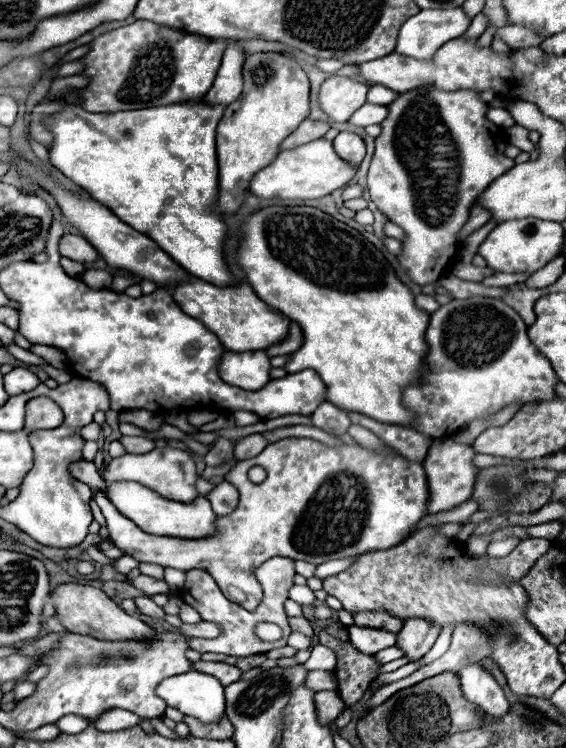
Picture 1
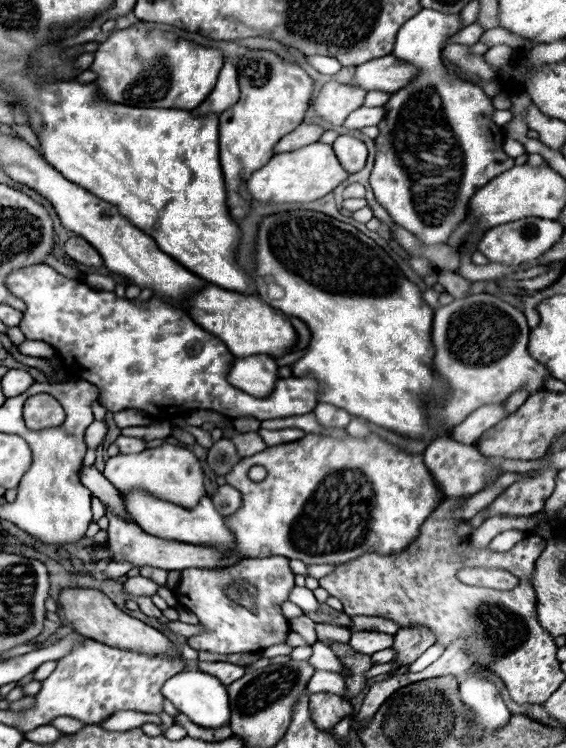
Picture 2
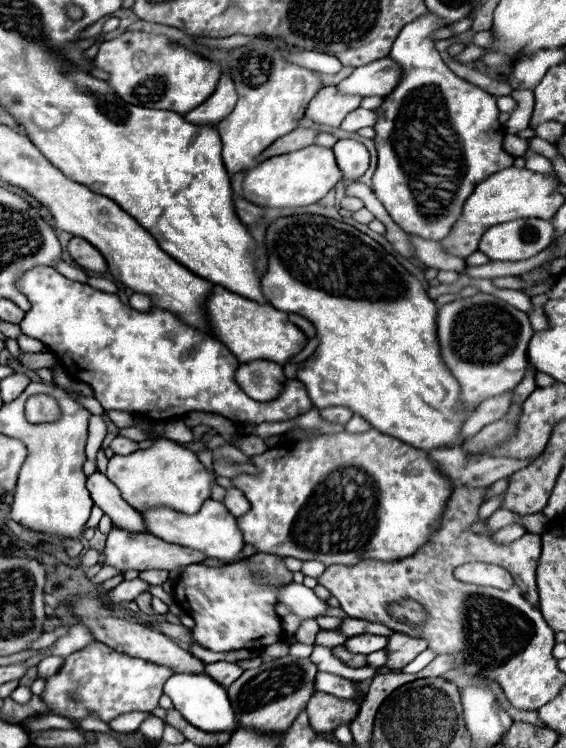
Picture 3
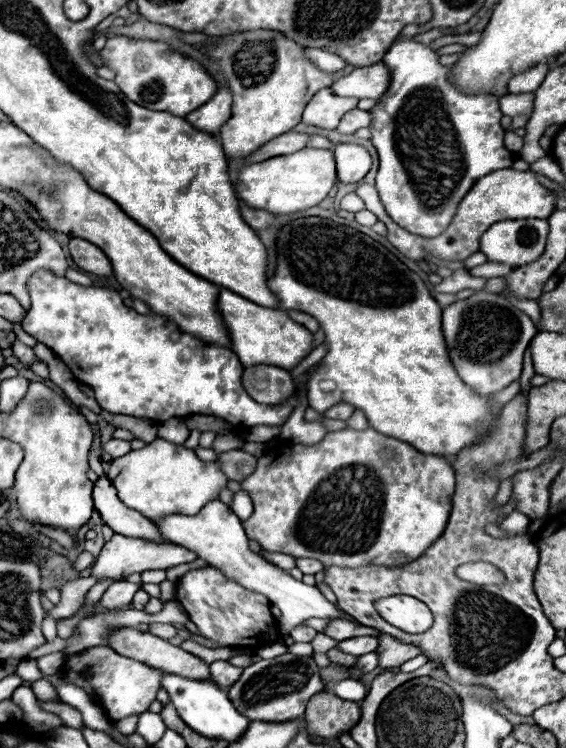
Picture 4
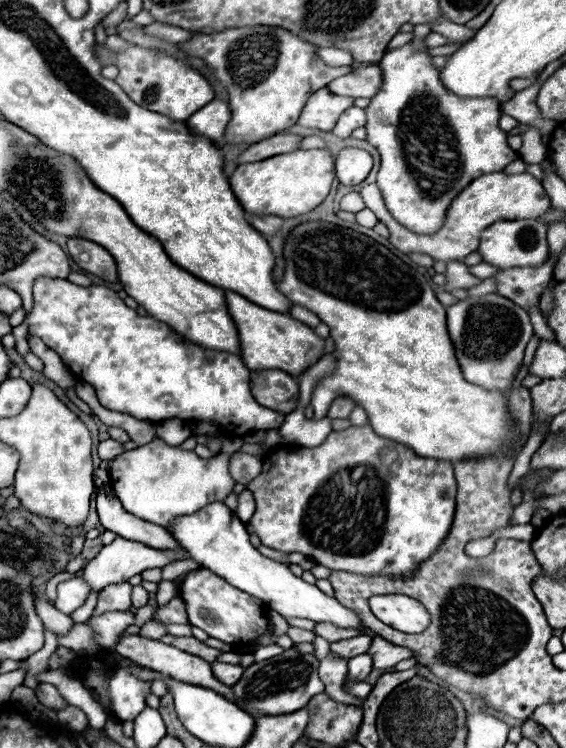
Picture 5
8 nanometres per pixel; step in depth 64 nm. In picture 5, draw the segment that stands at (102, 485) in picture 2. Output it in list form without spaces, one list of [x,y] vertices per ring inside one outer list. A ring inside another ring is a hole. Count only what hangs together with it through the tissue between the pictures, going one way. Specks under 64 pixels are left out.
[[[106,482],[104,488],[96,490],[96,506],[100,522],[106,530],[116,532],[118,536],[124,536],[134,542],[144,542],[158,550],[178,550],[182,548],[166,528],[156,526],[152,522],[144,522],[142,518],[130,514],[120,506],[120,500],[112,492],[110,484]]]

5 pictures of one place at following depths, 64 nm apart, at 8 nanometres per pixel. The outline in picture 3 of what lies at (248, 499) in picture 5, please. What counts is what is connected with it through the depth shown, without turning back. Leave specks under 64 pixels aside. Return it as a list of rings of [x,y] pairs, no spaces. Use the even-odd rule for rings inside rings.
[[[226,488],[226,496],[222,500],[222,504],[228,508],[230,514],[234,516],[242,516],[248,512],[248,500],[244,498],[244,494],[236,488]]]

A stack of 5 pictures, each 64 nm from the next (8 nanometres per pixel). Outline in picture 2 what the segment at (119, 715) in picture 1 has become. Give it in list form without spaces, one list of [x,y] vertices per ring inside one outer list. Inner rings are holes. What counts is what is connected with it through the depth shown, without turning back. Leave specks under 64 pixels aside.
[[[120,710],[120,712],[114,712],[112,716],[108,716],[104,722],[100,722],[98,726],[104,728],[104,730],[130,730],[130,728],[140,728],[142,724],[146,722],[152,722],[152,724],[158,724],[162,728],[162,732],[166,732],[166,726],[162,724],[160,716],[158,714],[140,714],[140,712],[134,712],[134,710]]]

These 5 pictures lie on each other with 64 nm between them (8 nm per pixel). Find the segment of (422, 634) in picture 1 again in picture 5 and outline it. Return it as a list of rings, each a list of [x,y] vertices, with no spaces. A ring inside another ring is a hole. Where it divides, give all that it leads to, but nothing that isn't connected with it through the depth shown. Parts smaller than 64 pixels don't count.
[[[374,636],[372,640],[372,650],[368,650],[368,654],[372,656],[374,660],[374,668],[392,668],[396,666],[398,662],[402,660],[408,660],[412,658],[412,650],[404,648],[404,646],[396,646],[392,642],[388,642],[386,638],[382,636]]]

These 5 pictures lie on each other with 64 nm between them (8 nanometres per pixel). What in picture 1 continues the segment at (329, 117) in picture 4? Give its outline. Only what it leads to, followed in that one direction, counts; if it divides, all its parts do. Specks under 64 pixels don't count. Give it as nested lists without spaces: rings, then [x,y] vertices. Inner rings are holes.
[[[344,76],[328,78],[320,88],[320,108],[336,122],[348,122],[350,116],[366,104],[370,86]]]

